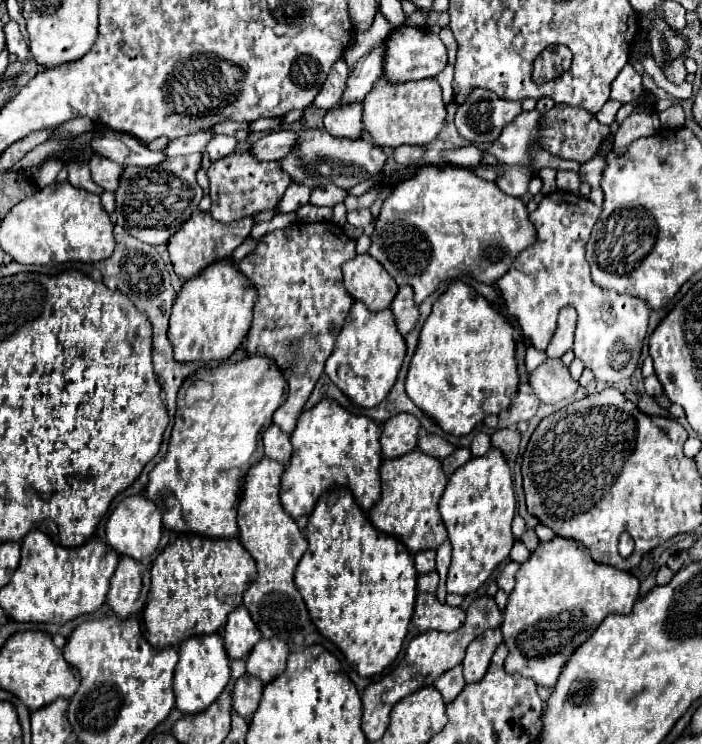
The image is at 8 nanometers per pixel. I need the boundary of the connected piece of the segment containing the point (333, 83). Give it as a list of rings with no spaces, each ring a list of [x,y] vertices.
[[[341,56],[341,58],[331,66],[331,72],[327,74],[327,80],[325,80],[321,92],[315,96],[313,104],[315,104],[317,108],[331,110],[331,108],[339,102],[339,98],[341,98],[341,94],[343,94],[343,88],[345,88],[345,82],[347,82],[347,76],[349,76],[349,74],[351,74],[351,68],[347,66],[345,58]]]

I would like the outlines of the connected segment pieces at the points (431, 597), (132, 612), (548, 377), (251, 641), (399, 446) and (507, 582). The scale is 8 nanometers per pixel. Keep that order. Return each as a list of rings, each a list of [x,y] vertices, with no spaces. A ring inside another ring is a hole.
[[[419,592],[415,600],[415,614],[413,624],[419,632],[425,630],[443,630],[443,632],[455,632],[465,622],[465,612],[461,608],[451,608],[447,604],[441,604],[435,594]]]
[[[123,556],[111,578],[107,604],[119,618],[137,616],[145,606],[149,586],[151,586],[149,566],[141,560],[127,560],[127,556]]]
[[[551,358],[531,372],[531,388],[545,404],[557,404],[575,396],[579,382],[571,376],[561,358]]]
[[[239,606],[227,616],[225,624],[225,650],[229,658],[247,658],[251,648],[261,640],[261,632],[253,624],[247,608]]]
[[[397,414],[383,424],[381,450],[385,458],[399,458],[417,448],[421,424],[413,414]]]
[[[509,562],[503,570],[501,570],[501,574],[497,576],[497,584],[499,584],[499,588],[503,588],[507,594],[513,590],[513,586],[515,586],[515,572],[521,568],[521,564],[519,562]]]

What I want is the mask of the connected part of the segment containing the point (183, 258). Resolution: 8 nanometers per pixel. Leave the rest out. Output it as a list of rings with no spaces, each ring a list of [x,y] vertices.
[[[195,210],[191,214],[191,218],[183,224],[183,228],[179,228],[179,232],[167,244],[175,272],[183,280],[189,280],[189,278],[197,276],[211,262],[221,260],[221,258],[229,258],[233,254],[233,250],[249,236],[251,228],[253,228],[253,218],[243,218],[243,220],[231,222],[231,224],[223,224],[223,222],[217,222],[211,216],[211,212]]]

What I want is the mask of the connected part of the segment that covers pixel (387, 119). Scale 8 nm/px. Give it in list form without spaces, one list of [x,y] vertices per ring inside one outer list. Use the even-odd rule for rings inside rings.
[[[379,78],[367,94],[367,100],[363,100],[363,128],[371,134],[373,144],[381,148],[397,148],[403,144],[429,146],[445,128],[445,116],[445,102],[435,78],[397,86]]]

